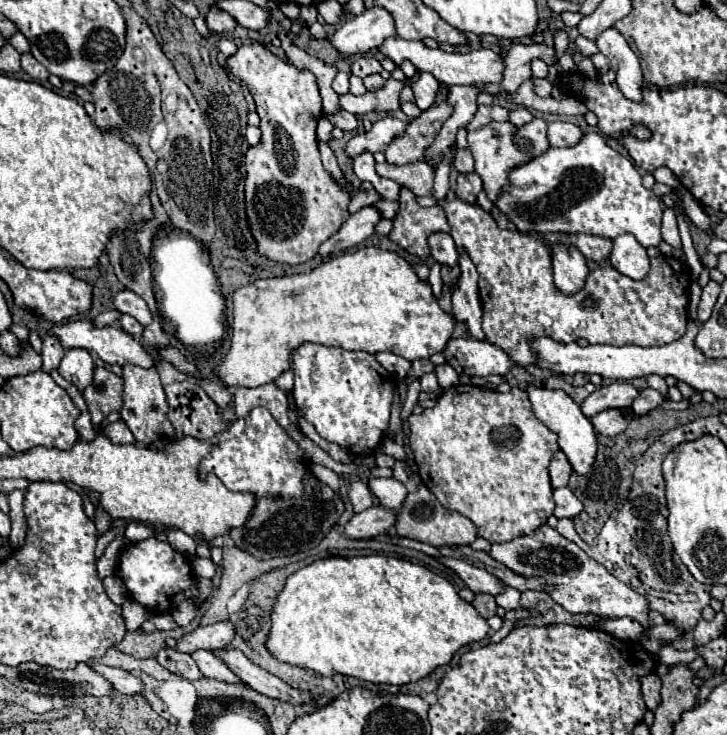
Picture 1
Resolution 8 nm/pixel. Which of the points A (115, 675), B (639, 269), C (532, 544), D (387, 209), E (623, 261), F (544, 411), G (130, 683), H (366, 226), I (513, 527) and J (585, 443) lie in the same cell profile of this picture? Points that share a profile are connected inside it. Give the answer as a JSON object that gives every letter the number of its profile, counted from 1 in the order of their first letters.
{"A":1,"B":2,"C":3,"D":4,"E":2,"F":5,"G":1,"H":6,"I":7,"J":5}

